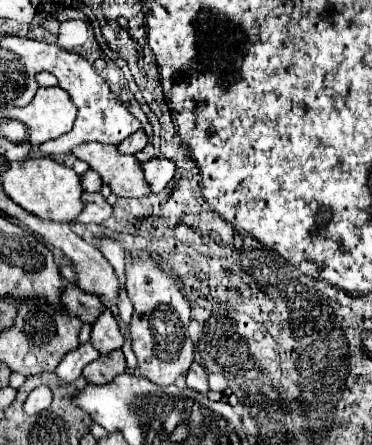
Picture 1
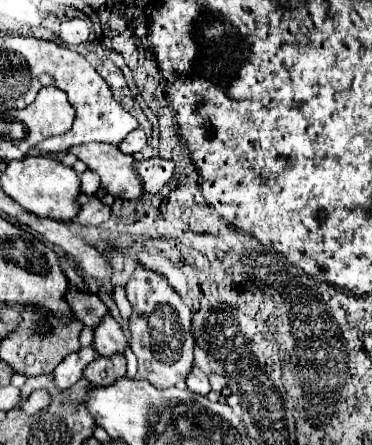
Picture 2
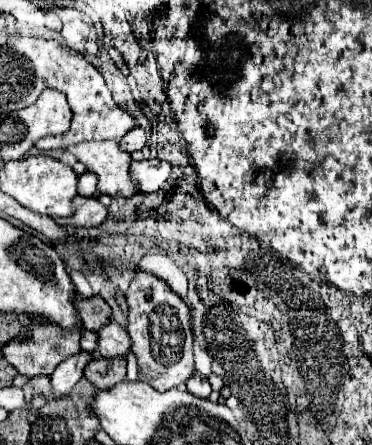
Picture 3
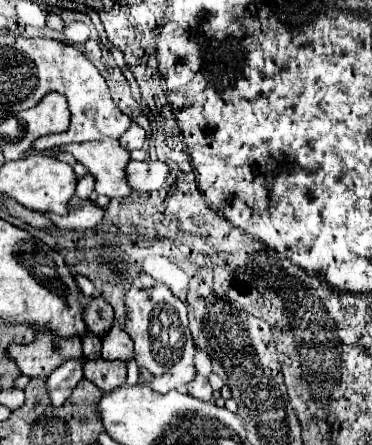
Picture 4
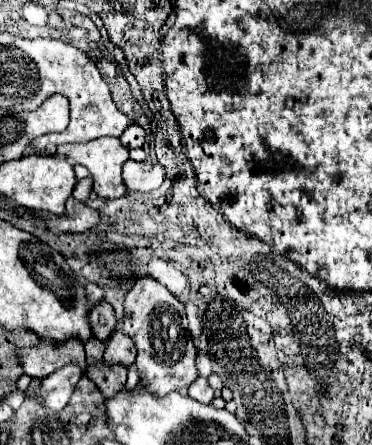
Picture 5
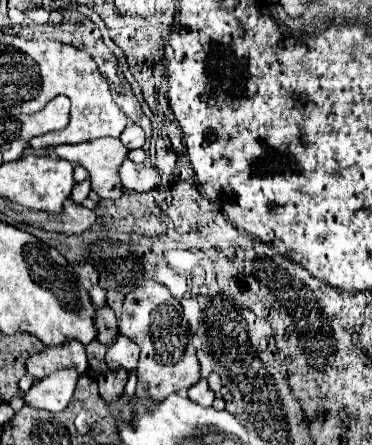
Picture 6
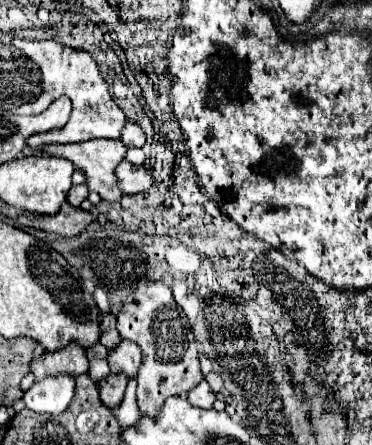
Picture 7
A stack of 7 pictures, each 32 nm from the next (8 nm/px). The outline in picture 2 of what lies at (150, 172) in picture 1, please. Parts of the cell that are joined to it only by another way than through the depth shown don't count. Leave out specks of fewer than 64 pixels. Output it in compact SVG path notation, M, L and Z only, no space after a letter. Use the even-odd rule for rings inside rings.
M150 158L150 160L136 162L136 170L144 182L146 192L158 194L164 188L164 184L172 178L174 164L164 158Z

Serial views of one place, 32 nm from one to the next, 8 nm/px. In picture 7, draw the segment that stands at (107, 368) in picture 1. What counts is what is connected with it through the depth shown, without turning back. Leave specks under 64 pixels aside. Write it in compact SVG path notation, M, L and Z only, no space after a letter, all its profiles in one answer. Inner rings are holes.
M118 372L118 374L110 374L108 378L100 380L100 400L104 402L104 406L114 408L120 404L120 400L124 398L124 388L126 388L128 378Z

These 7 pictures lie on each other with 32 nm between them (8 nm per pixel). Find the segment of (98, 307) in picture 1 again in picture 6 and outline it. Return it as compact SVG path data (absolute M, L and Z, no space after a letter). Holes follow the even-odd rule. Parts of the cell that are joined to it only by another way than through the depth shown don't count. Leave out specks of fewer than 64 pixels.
M106 304L102 308L96 310L96 332L98 332L98 340L102 344L112 344L112 340L116 338L118 334L118 322L116 322L116 316L114 316L114 310Z

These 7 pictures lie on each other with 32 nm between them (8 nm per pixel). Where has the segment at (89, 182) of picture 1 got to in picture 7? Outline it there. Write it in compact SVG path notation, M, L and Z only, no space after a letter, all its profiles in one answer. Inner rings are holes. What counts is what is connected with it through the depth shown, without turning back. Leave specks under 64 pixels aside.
M78 184L78 186L74 186L70 192L68 192L68 202L72 204L72 206L80 206L80 202L82 200L86 200L88 198L88 186L86 184Z

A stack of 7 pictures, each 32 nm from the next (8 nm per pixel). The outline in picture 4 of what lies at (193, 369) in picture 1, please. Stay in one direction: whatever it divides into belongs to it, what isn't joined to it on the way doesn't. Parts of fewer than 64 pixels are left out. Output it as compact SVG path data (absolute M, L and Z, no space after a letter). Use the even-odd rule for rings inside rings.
M196 374L196 378L188 384L188 392L198 398L198 400L210 400L212 398L212 388L208 384L208 378Z

